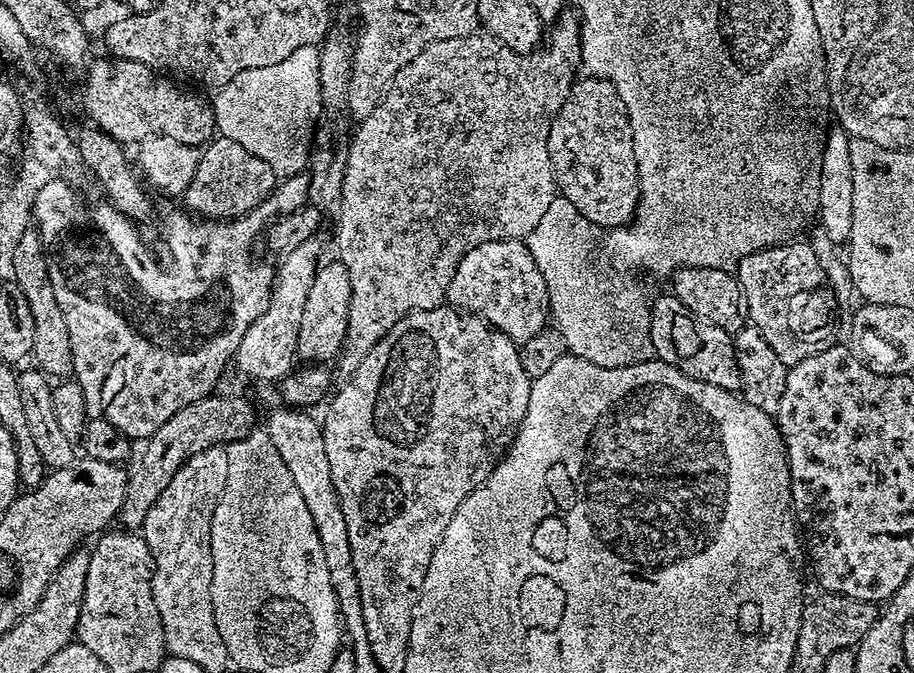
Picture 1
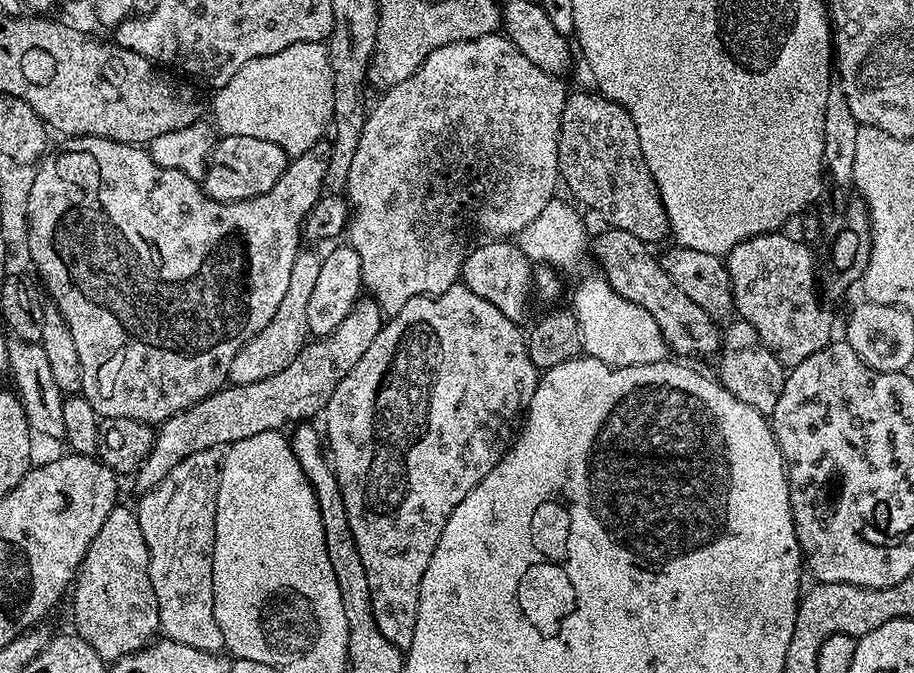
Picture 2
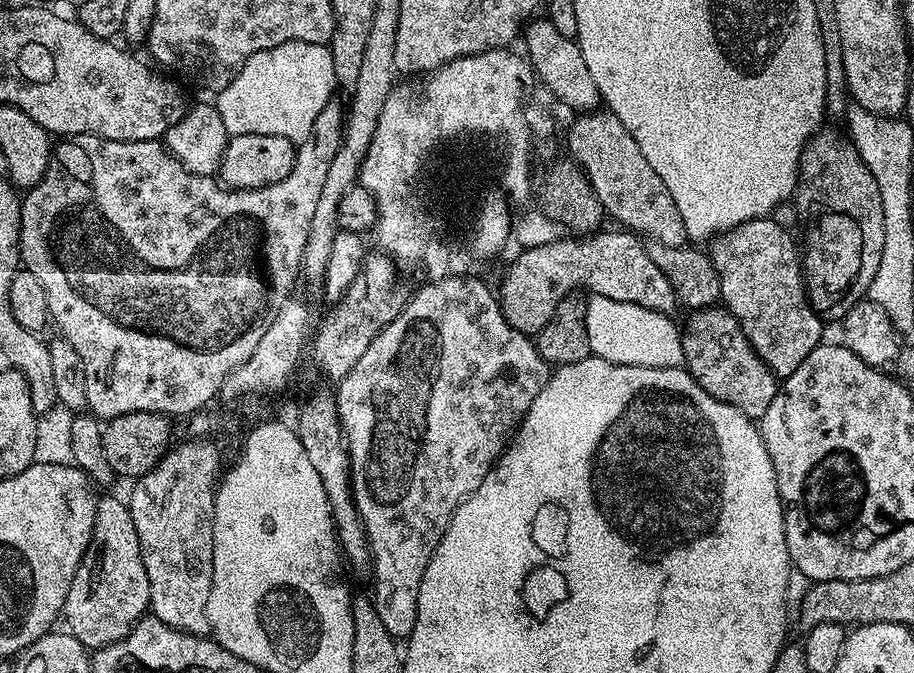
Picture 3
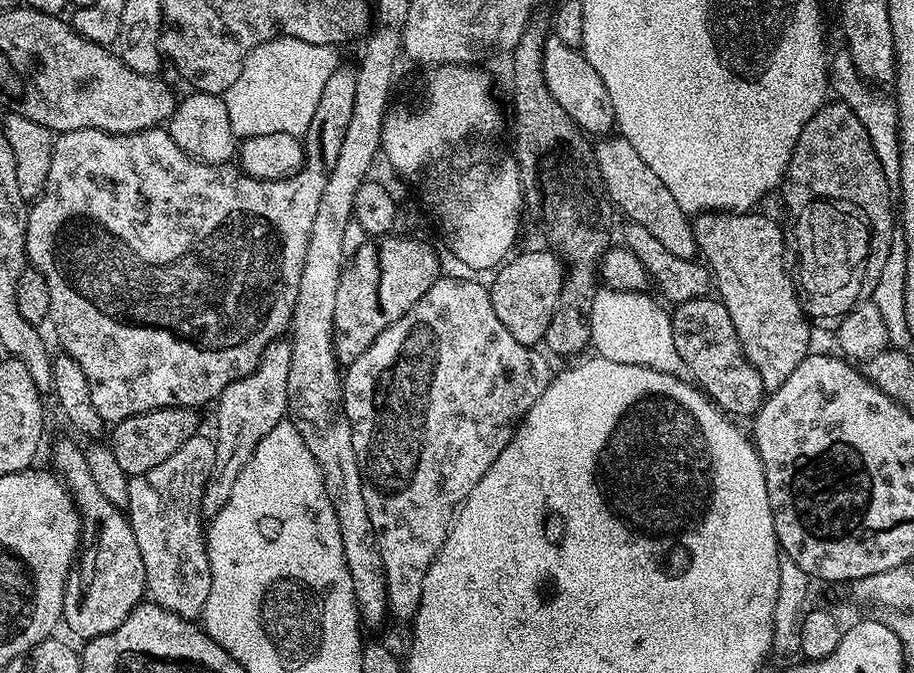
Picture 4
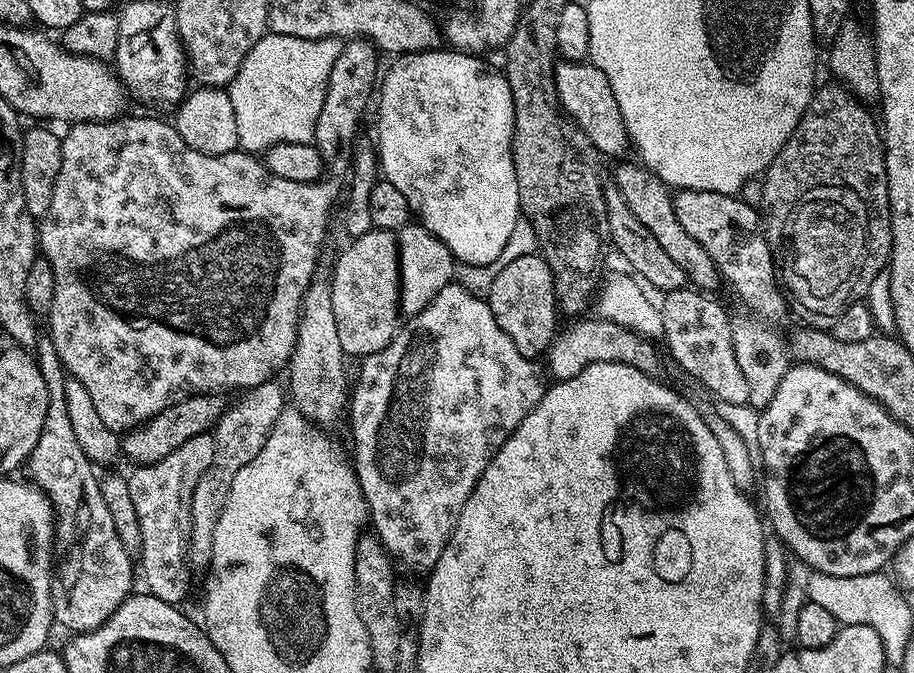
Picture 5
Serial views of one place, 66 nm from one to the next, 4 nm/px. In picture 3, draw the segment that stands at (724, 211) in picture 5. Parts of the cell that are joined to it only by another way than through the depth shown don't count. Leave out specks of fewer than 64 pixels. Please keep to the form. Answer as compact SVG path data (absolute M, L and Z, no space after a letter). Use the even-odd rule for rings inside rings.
M772 218L751 220L729 232L720 233L711 241L710 255L720 279L720 300L723 307L727 308L729 314L742 326L742 334L746 334L750 346L754 346L762 362L766 362L766 366L774 375L783 378L794 374L800 363L821 343L823 336L820 335L823 334L824 328L816 317L817 309L806 295L802 256L798 251L798 244L796 248L791 234L774 221Z

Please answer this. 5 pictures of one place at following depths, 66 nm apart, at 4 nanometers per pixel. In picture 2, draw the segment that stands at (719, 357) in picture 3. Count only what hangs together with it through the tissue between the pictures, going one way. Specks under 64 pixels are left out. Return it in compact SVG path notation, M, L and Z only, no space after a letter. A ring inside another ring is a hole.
M739 318L733 319L728 329L723 329L719 337L718 357L715 375L721 386L730 390L738 402L746 402L746 406L754 406L758 411L770 414L774 410L774 402L784 385L785 365L780 363L775 352L771 352L758 338L758 330L750 326L750 322Z

